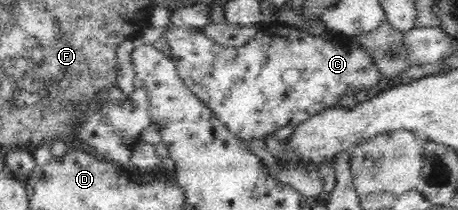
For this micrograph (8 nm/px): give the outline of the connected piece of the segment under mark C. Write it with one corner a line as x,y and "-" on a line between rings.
275,20
261,25
255,36
250,38
246,44
240,45
240,47
226,47
220,45
220,43
217,43
214,39
207,37
202,27
196,27
195,25
168,24
163,29
160,37
166,39
170,44
171,58
178,68
180,77
192,90
192,93
195,93
206,106
212,110
212,113
224,123
228,131
235,134
237,139
244,142
251,142
254,139
266,139
268,136
273,136
275,131
283,127
292,126
294,128
299,123
302,123
302,121
316,115
319,111
338,106
346,95
356,95
359,91
371,92
370,89
372,87
384,87
384,83
387,80
387,78
384,77
383,71
376,65
371,51
363,44
360,44
361,35
344,35
343,33
331,31
331,29
327,29
325,35
314,35
314,33
310,33
308,30
302,30
302,27
294,27
290,23
278,23
278,20

